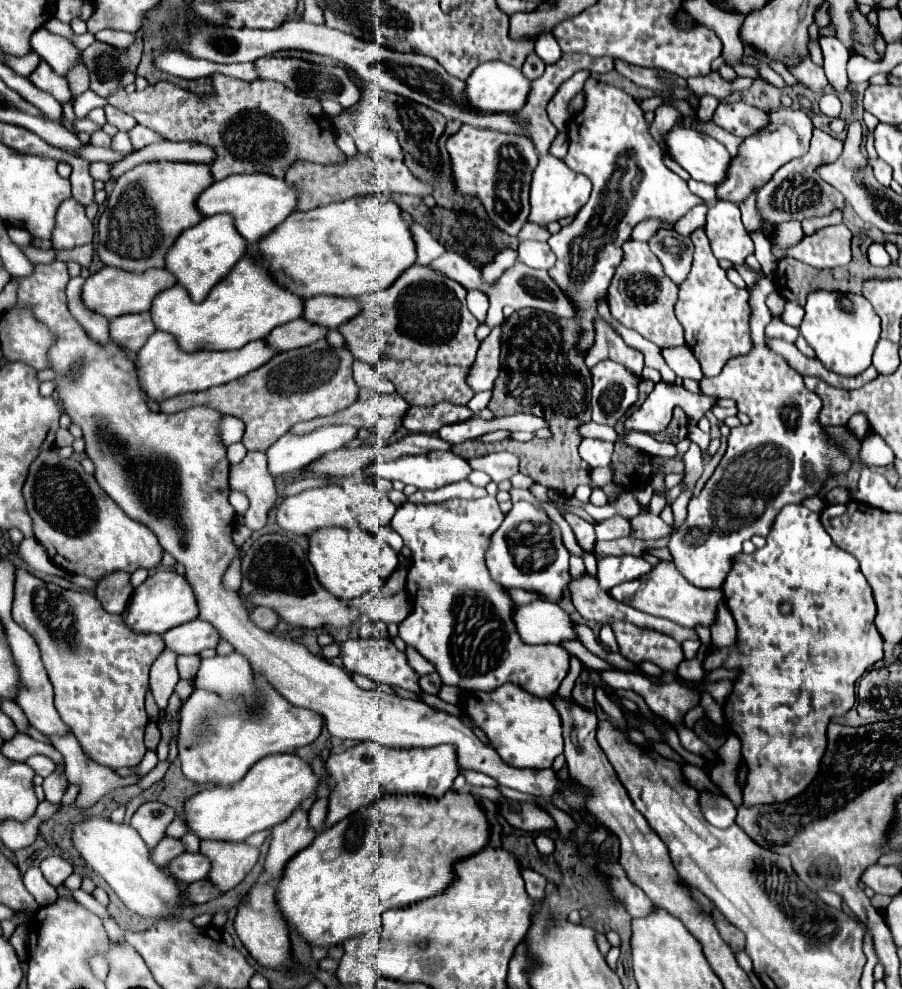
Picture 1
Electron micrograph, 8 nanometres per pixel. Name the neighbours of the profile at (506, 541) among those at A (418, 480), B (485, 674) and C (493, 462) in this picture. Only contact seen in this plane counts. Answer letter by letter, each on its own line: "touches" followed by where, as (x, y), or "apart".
A: apart
B: touches (484, 555)
C: apart

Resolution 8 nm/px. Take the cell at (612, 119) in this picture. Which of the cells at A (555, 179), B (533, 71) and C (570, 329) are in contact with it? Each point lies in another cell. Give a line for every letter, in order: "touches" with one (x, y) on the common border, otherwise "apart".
A: touches (585, 176)
B: apart
C: touches (576, 339)

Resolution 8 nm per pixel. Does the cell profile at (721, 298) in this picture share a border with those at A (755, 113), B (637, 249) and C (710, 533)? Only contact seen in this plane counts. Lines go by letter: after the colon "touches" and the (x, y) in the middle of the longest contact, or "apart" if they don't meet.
A: apart
B: touches (677, 317)
C: touches (750, 337)

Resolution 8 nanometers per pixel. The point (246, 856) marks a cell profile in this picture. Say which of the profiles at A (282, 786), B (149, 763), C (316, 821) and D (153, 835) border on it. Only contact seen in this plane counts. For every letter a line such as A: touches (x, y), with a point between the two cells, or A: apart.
A: touches (225, 840)
B: apart
C: apart
D: apart

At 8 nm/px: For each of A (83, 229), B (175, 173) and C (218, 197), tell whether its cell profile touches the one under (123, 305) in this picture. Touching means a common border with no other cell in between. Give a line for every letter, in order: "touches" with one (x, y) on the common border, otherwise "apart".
A: apart
B: touches (133, 271)
C: apart

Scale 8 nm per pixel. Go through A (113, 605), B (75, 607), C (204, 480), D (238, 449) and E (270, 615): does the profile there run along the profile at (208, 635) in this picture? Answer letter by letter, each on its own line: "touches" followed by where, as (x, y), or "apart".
A: apart
B: touches (163, 640)
C: touches (211, 624)
D: apart
E: apart

